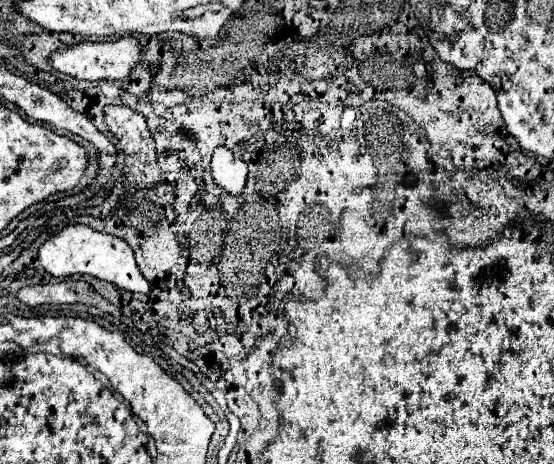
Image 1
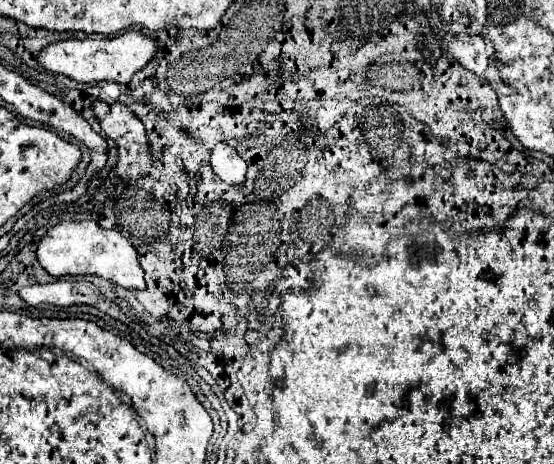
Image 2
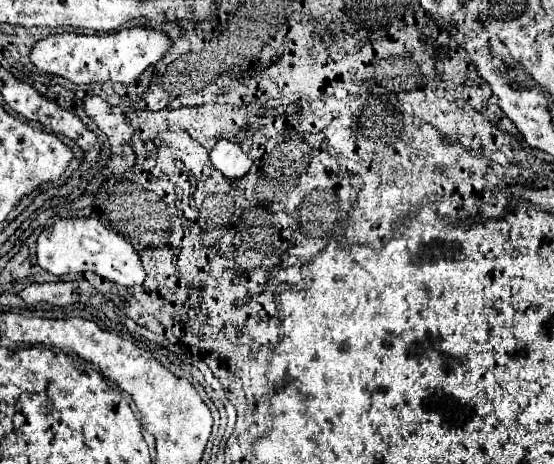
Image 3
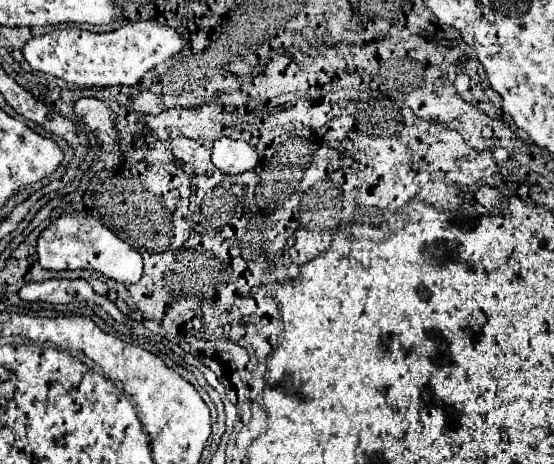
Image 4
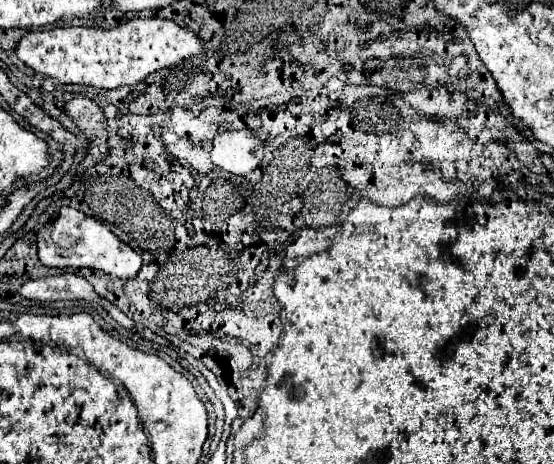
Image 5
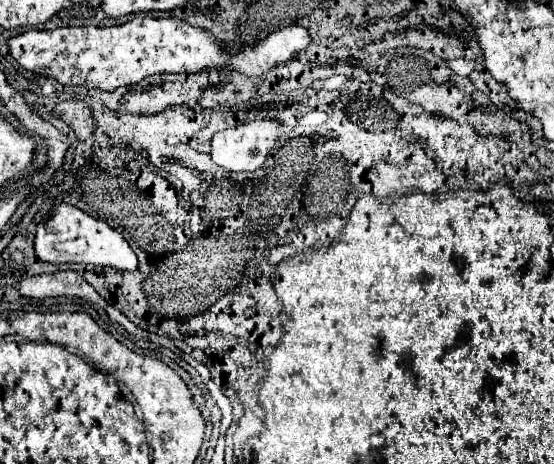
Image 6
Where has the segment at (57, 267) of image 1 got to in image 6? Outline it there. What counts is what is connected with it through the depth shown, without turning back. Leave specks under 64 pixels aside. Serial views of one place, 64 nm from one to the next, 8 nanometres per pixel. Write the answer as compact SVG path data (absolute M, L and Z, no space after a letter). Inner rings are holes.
M60 204L54 208L50 218L46 222L40 222L36 226L36 238L34 238L34 250L40 260L44 262L82 262L82 264L98 264L98 266L112 266L120 272L124 270L136 270L138 260L126 238L110 228L106 222L100 222L92 218L90 214L82 212L76 206Z

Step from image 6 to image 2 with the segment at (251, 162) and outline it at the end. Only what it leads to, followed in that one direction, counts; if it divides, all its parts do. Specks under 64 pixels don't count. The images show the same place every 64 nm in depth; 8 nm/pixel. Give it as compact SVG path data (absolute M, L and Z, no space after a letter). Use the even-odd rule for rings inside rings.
M220 142L214 146L210 164L212 164L214 174L220 176L220 180L224 180L226 184L242 184L246 178L248 164L226 142Z

